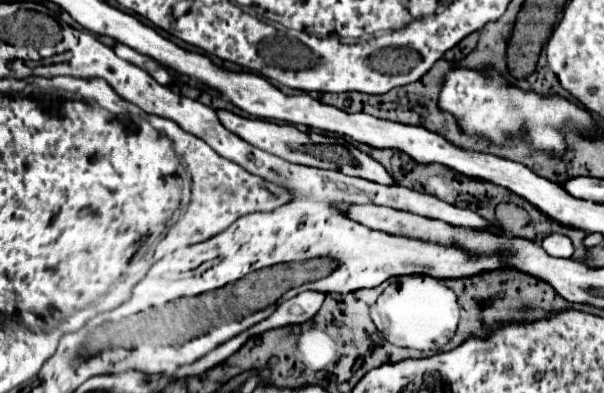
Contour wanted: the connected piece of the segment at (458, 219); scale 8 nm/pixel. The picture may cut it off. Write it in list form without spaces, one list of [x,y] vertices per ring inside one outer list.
[[[378,184],[378,206],[390,206],[394,210],[406,210],[412,214],[422,214],[426,218],[438,218],[454,226],[468,226],[478,230],[484,230],[488,226],[488,222],[482,216],[474,214],[472,210],[456,208],[440,198],[410,190],[400,184],[392,186]]]

